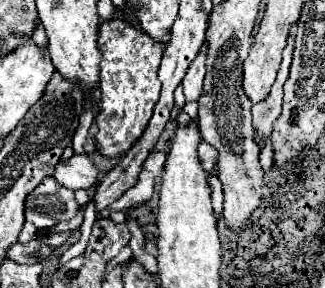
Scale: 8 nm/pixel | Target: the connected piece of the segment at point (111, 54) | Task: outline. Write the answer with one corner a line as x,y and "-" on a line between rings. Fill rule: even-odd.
113,18
99,26
99,50
103,52
101,58
101,72
99,72
99,114
95,116
97,134
95,144
103,156
115,158
123,156
147,128
153,108
159,100
161,82
157,78
157,70
161,64
163,48
145,32
133,28
129,22
121,18

